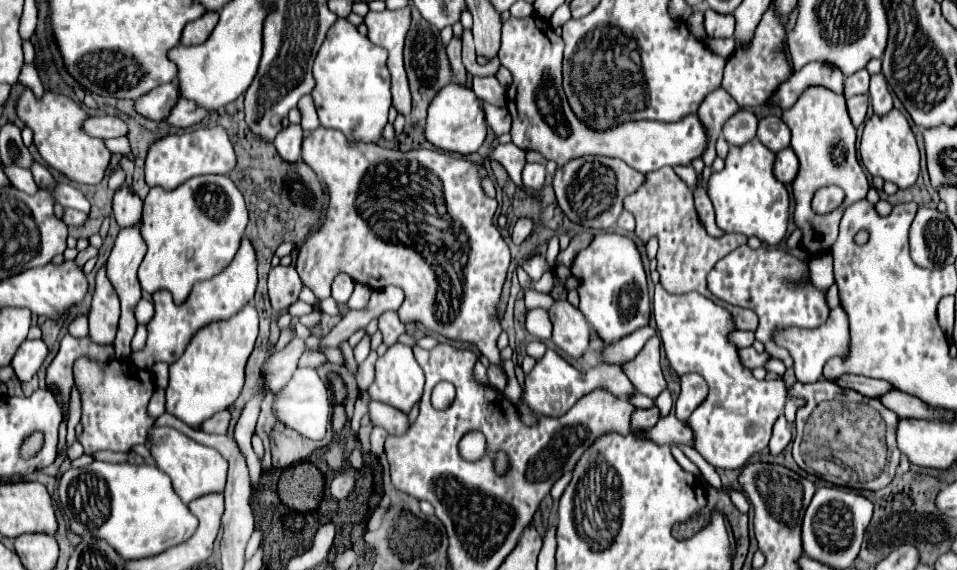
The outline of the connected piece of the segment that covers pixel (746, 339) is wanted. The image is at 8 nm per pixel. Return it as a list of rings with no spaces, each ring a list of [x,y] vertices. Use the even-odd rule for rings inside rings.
[[[736,330],[730,340],[738,346],[738,348],[746,348],[746,346],[752,346],[754,342],[754,332],[748,332],[748,330]]]

